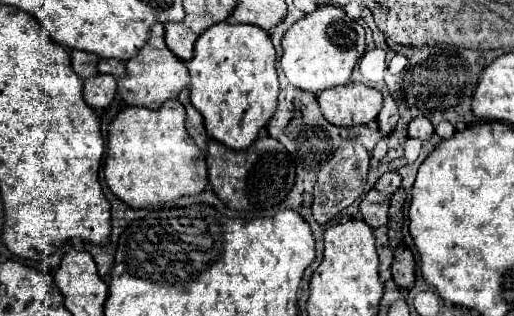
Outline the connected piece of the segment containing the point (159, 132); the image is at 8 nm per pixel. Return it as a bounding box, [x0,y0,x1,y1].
[105,99,207,209]

